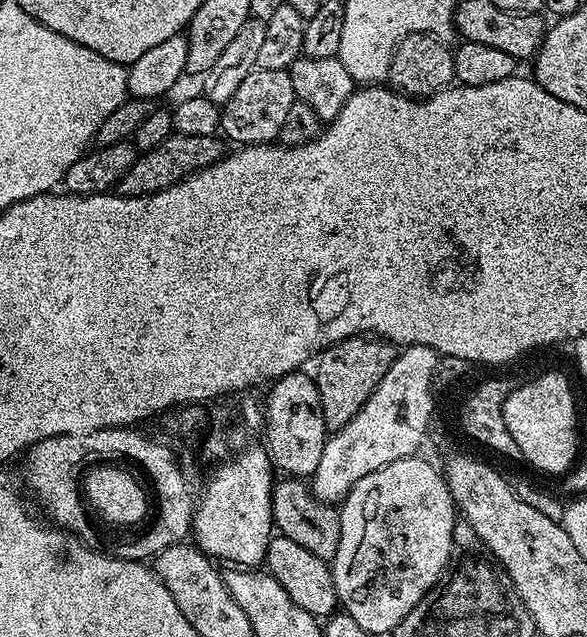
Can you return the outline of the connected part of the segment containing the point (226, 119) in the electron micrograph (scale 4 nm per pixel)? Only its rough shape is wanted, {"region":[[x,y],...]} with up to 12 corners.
{"region":[[252,69],[221,108],[240,147],[275,142],[296,100],[289,70]]}

